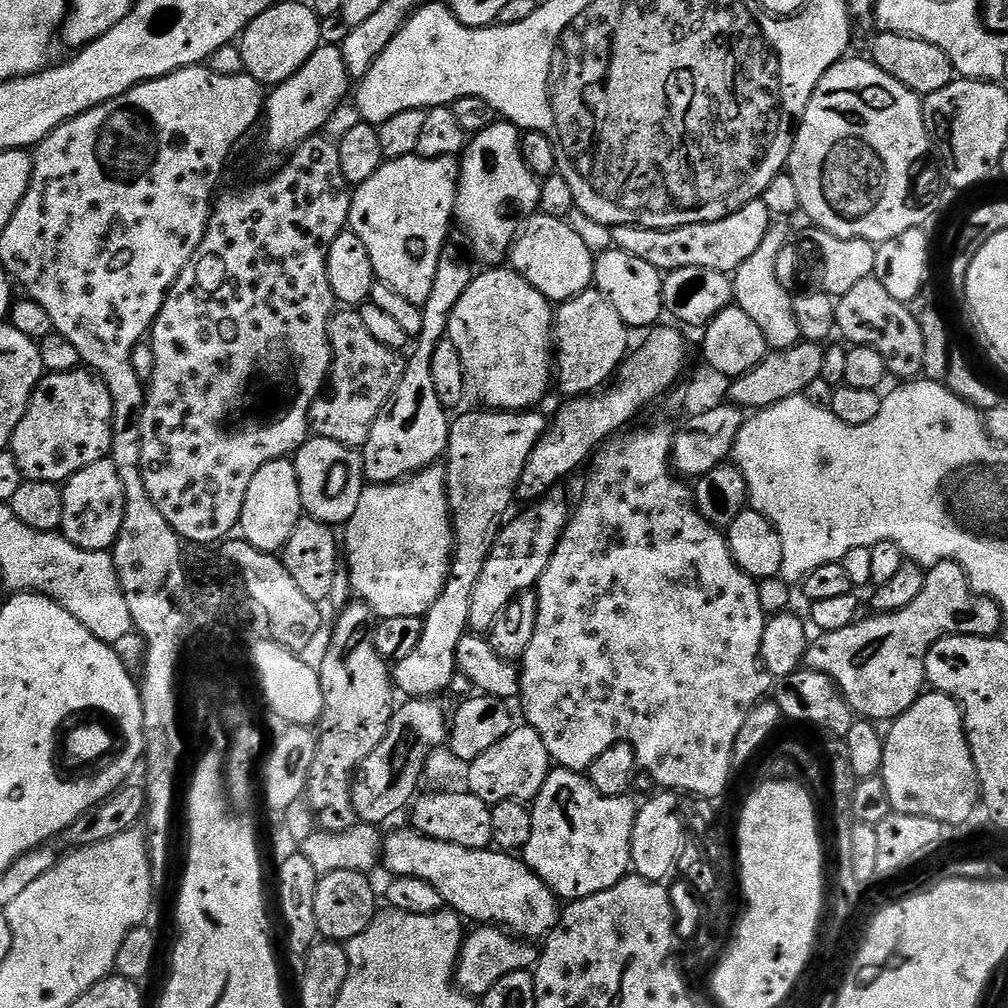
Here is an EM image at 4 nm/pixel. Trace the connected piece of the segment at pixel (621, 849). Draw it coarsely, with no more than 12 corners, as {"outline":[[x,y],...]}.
{"outline":[[557,767],[524,863],[564,902],[632,868],[638,809]]}

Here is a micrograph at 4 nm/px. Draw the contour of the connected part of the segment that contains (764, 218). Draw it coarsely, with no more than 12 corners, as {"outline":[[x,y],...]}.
{"outline":[[758,199],[714,222],[612,229],[665,274],[734,274],[773,223]]}

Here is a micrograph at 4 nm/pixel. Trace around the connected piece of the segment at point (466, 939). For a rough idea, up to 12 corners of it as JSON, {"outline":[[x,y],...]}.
{"outline":[[499,926],[463,937],[454,984],[482,998],[535,969],[538,948]]}

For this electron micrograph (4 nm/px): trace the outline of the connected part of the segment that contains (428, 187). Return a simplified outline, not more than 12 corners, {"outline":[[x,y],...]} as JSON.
{"outline":[[457,157],[385,160],[347,227],[422,306],[449,243]]}

